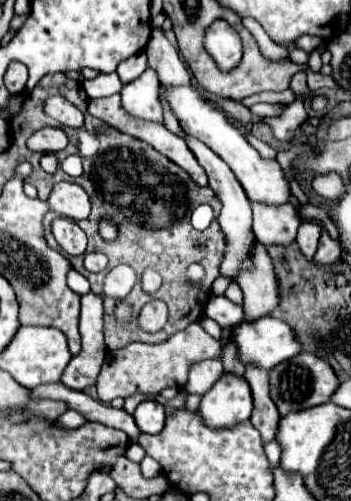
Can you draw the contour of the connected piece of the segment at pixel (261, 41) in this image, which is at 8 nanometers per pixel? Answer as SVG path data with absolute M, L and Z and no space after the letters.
M242 20L242 22L252 32L252 36L256 38L258 48L264 54L266 60L270 60L270 62L284 62L284 60L290 58L290 50L280 46L280 44L276 44L276 42L272 42L270 36L262 30L262 26L256 20Z

